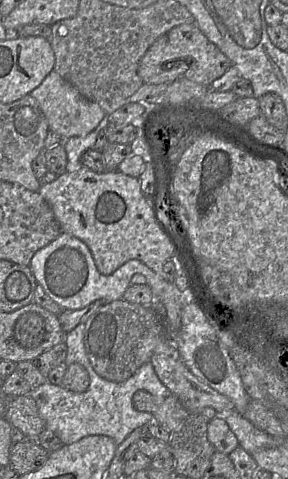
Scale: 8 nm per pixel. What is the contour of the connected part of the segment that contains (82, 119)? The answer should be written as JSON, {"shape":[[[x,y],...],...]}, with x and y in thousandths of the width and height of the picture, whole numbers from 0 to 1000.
{"shape":[[[188,146],[163,157],[104,198],[132,215],[167,255],[170,271],[208,282],[215,290],[299,284],[340,263],[368,240],[365,232],[337,215],[285,200],[253,177]]]}

